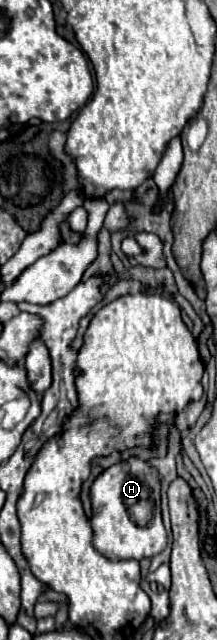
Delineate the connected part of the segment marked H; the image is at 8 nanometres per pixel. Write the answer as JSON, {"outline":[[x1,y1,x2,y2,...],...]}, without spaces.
{"outline":[[129,457,105,469,91,485,91,505,93,505,93,547,113,559,147,559,161,553,167,545,167,533,161,521,161,475,157,469,139,457]]}

